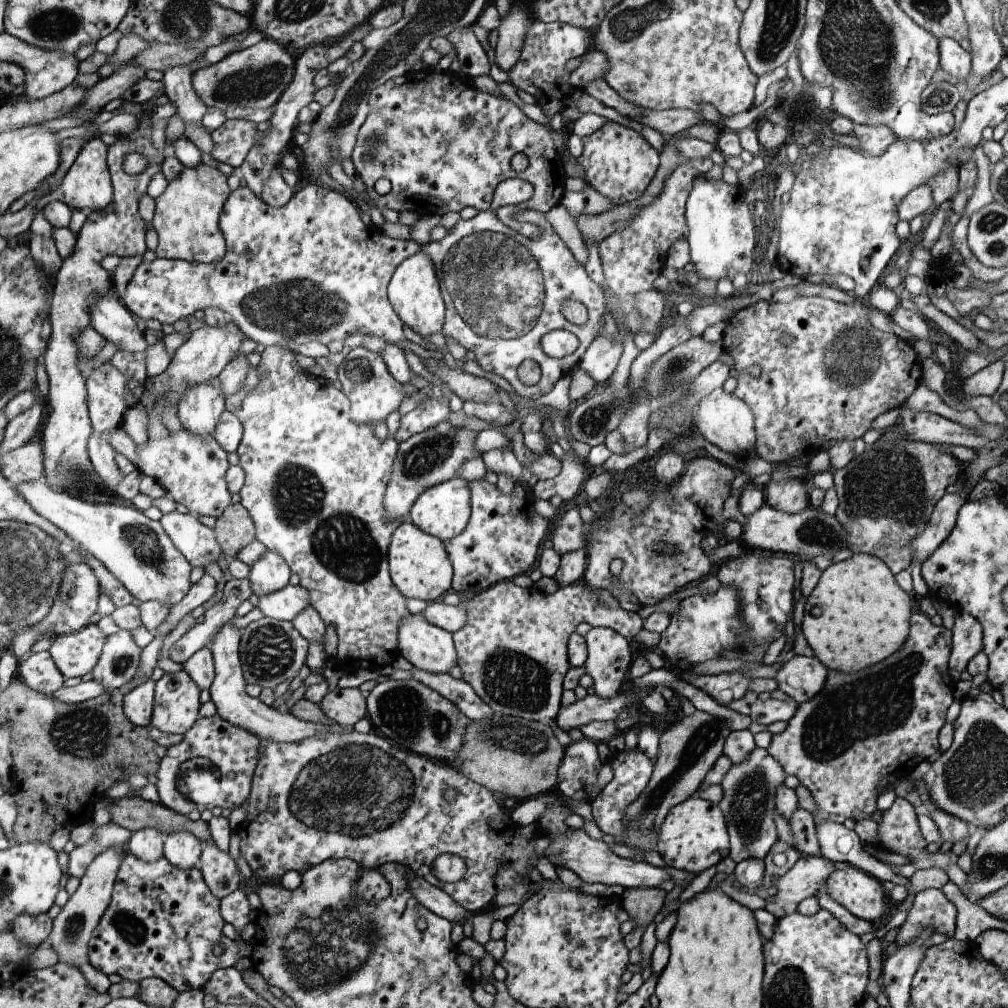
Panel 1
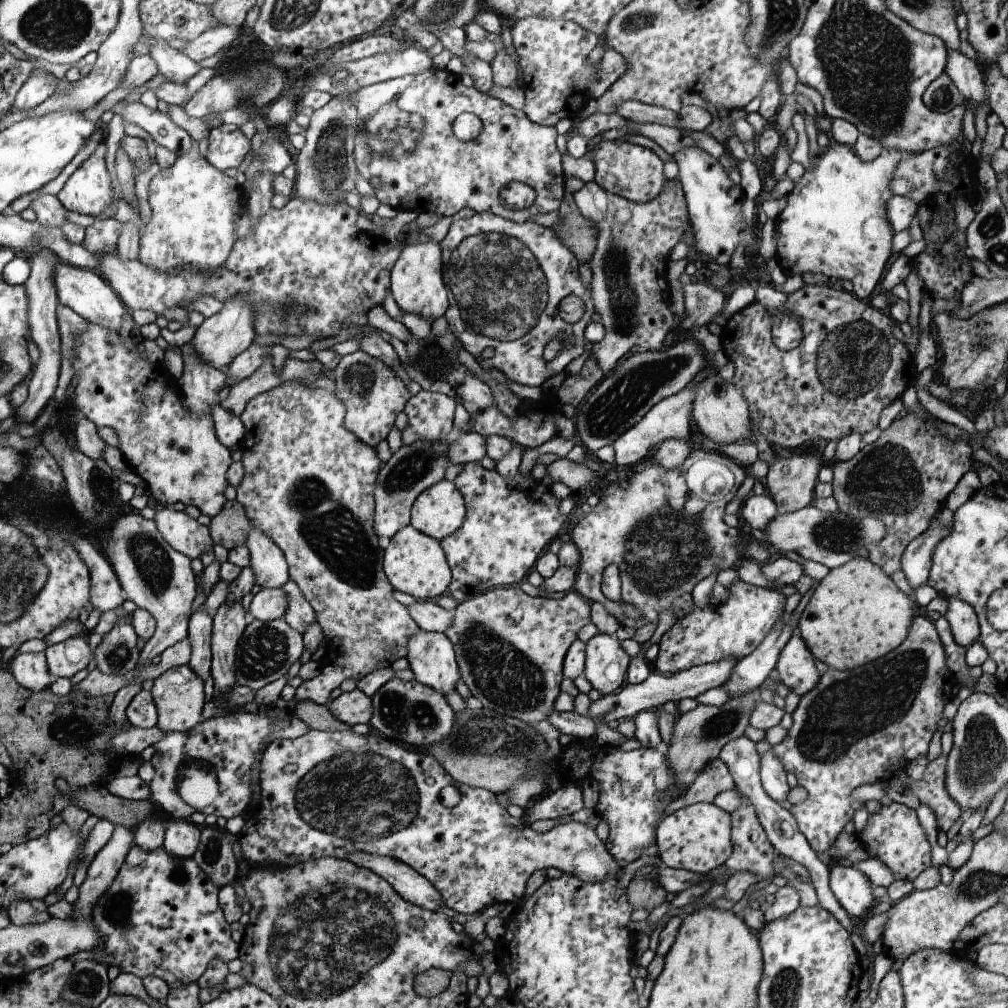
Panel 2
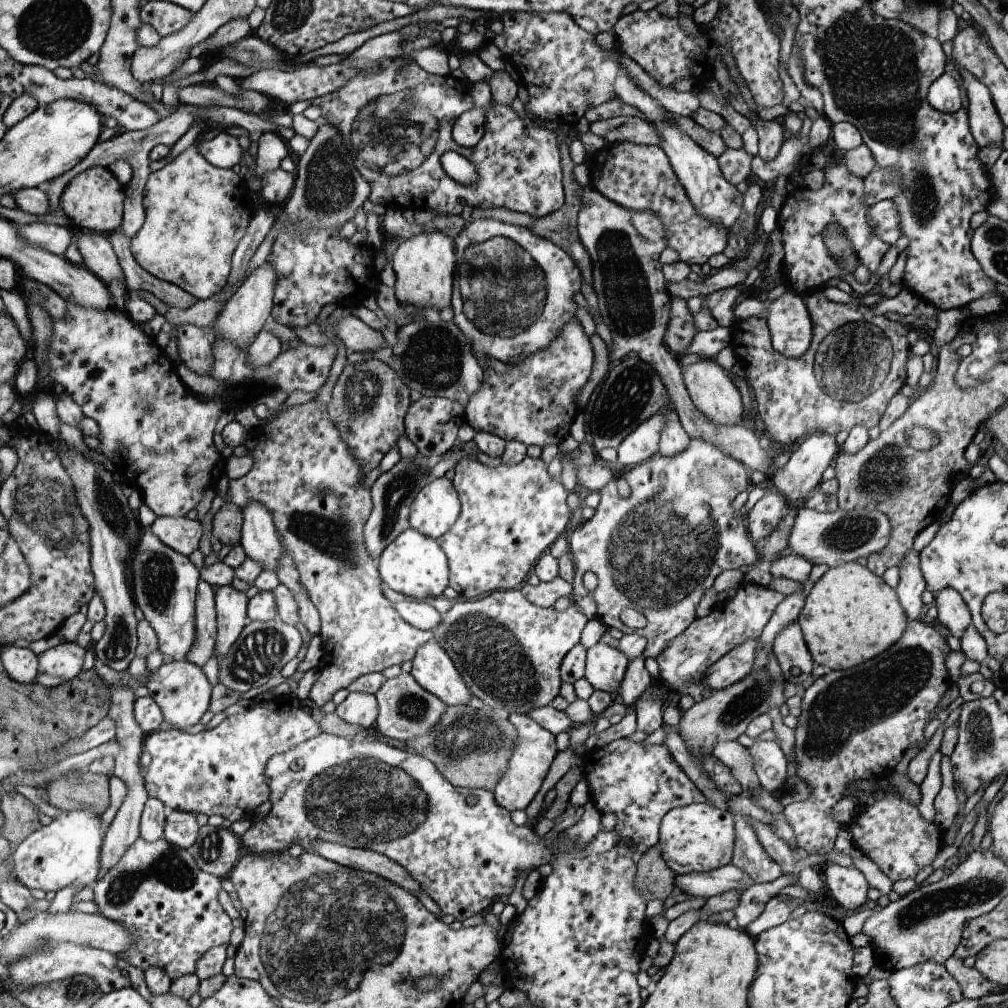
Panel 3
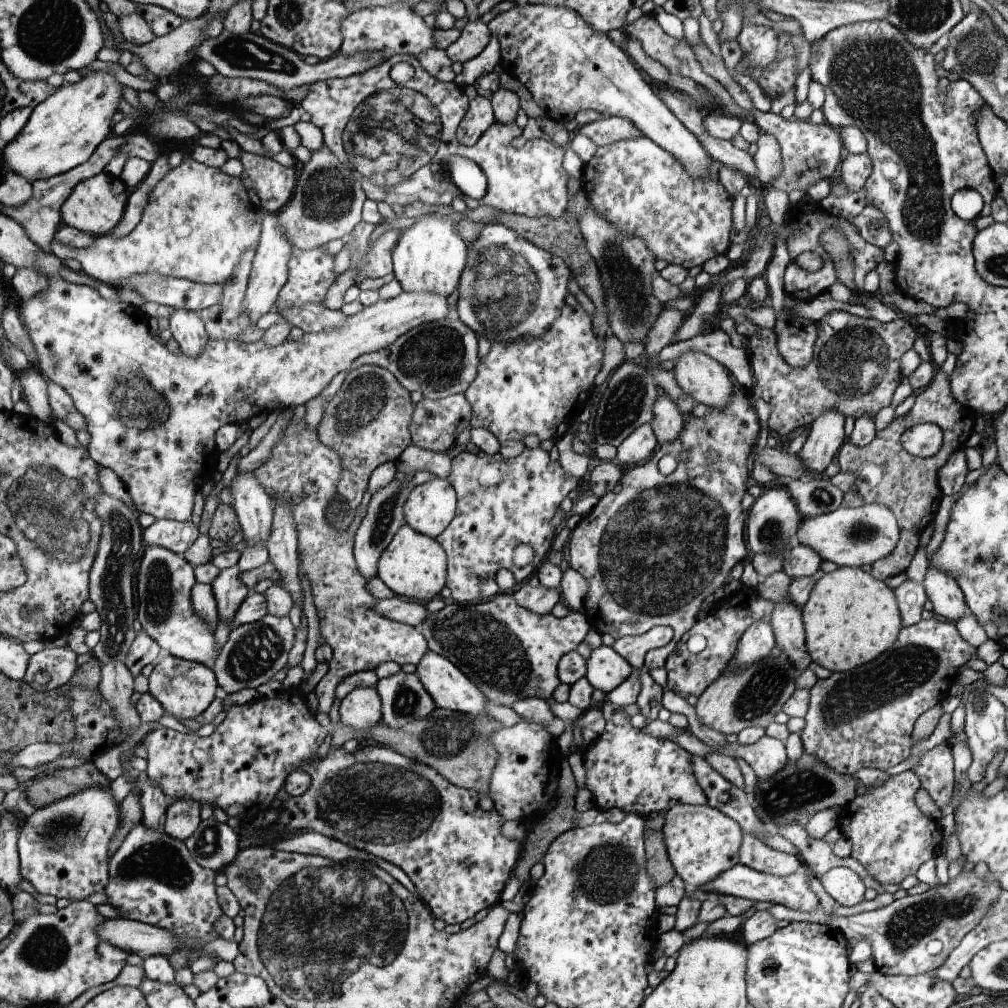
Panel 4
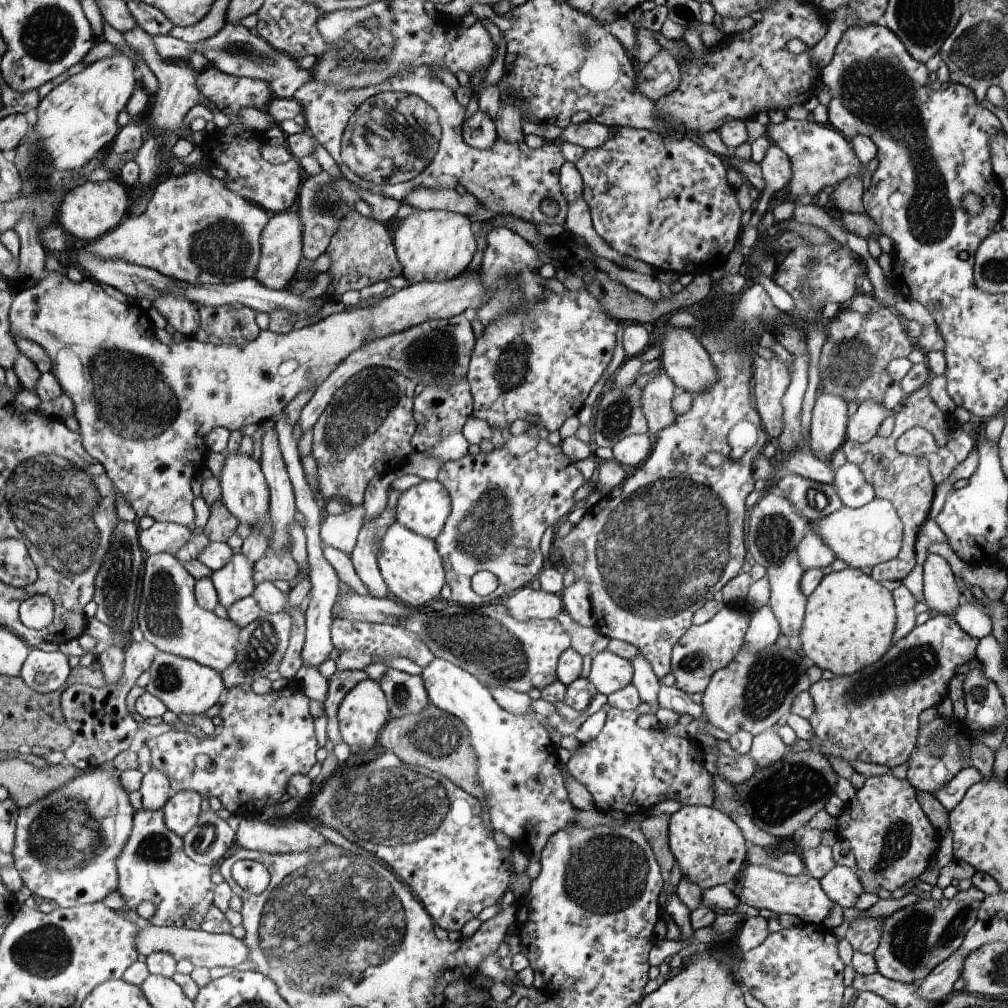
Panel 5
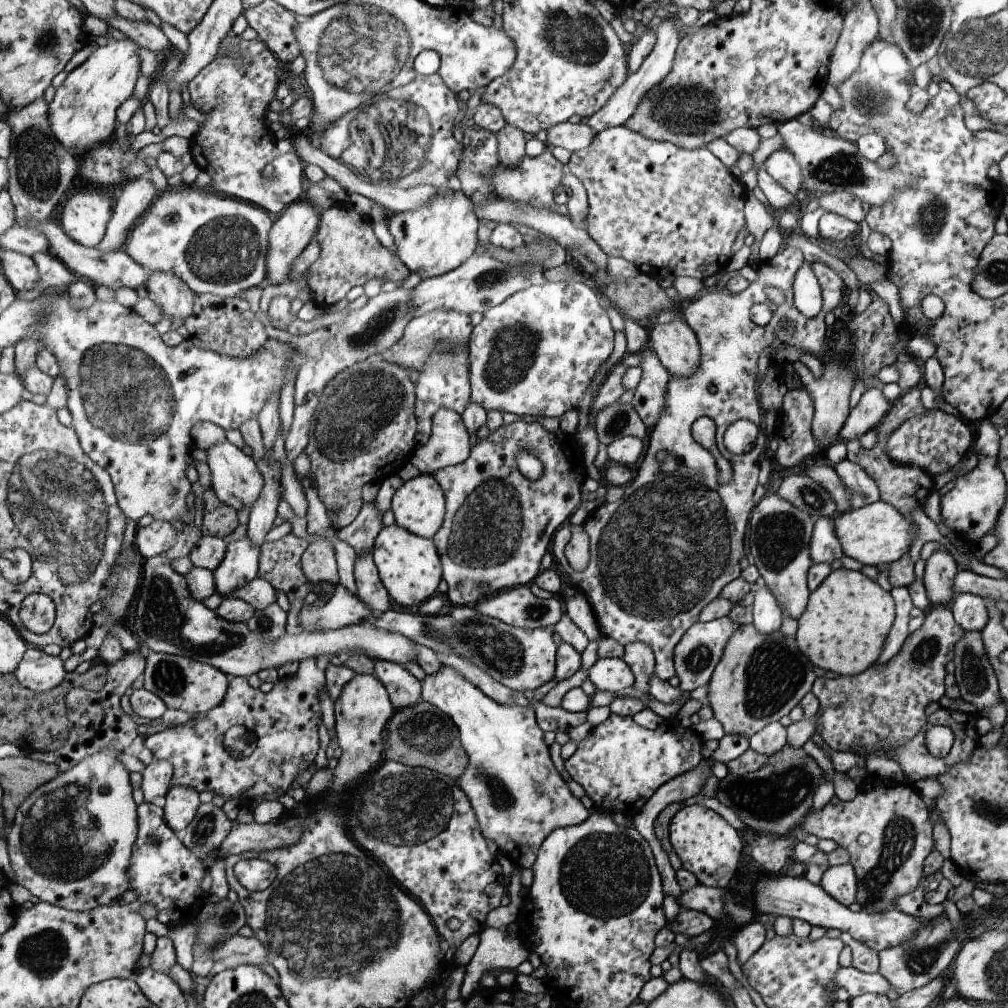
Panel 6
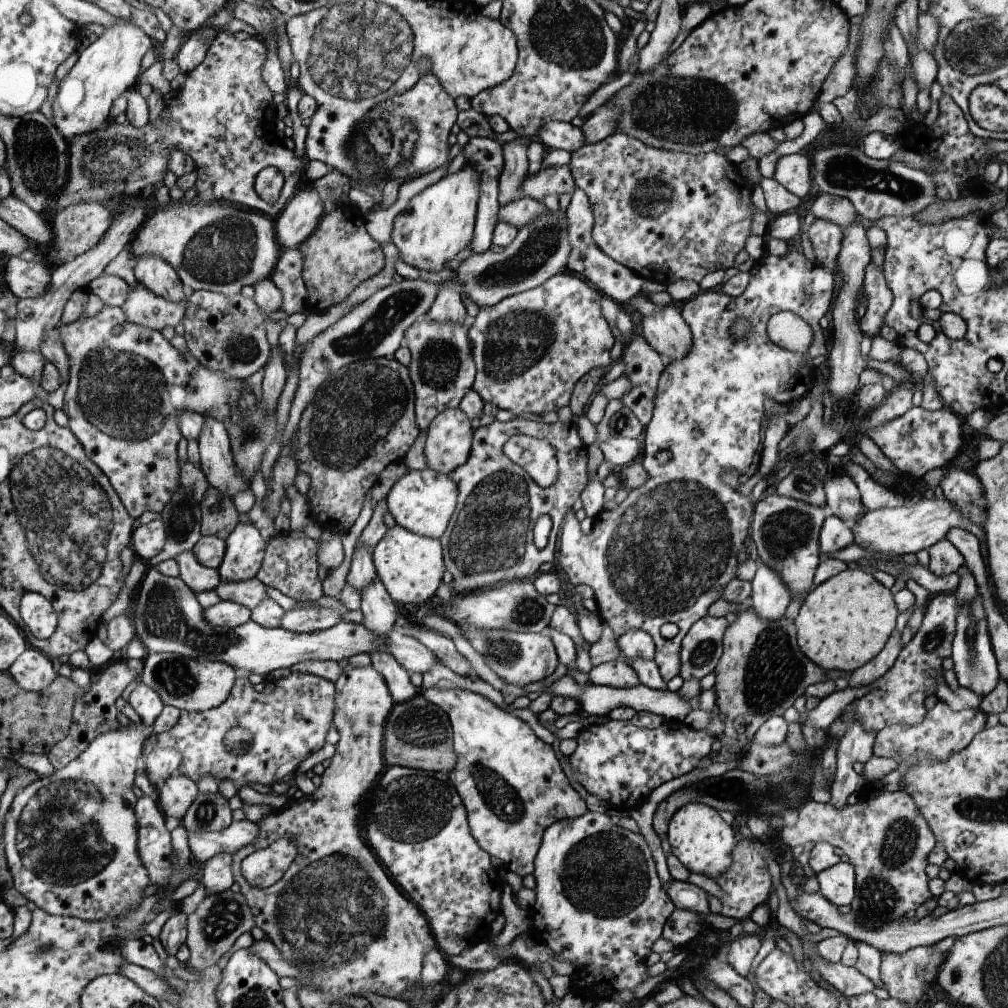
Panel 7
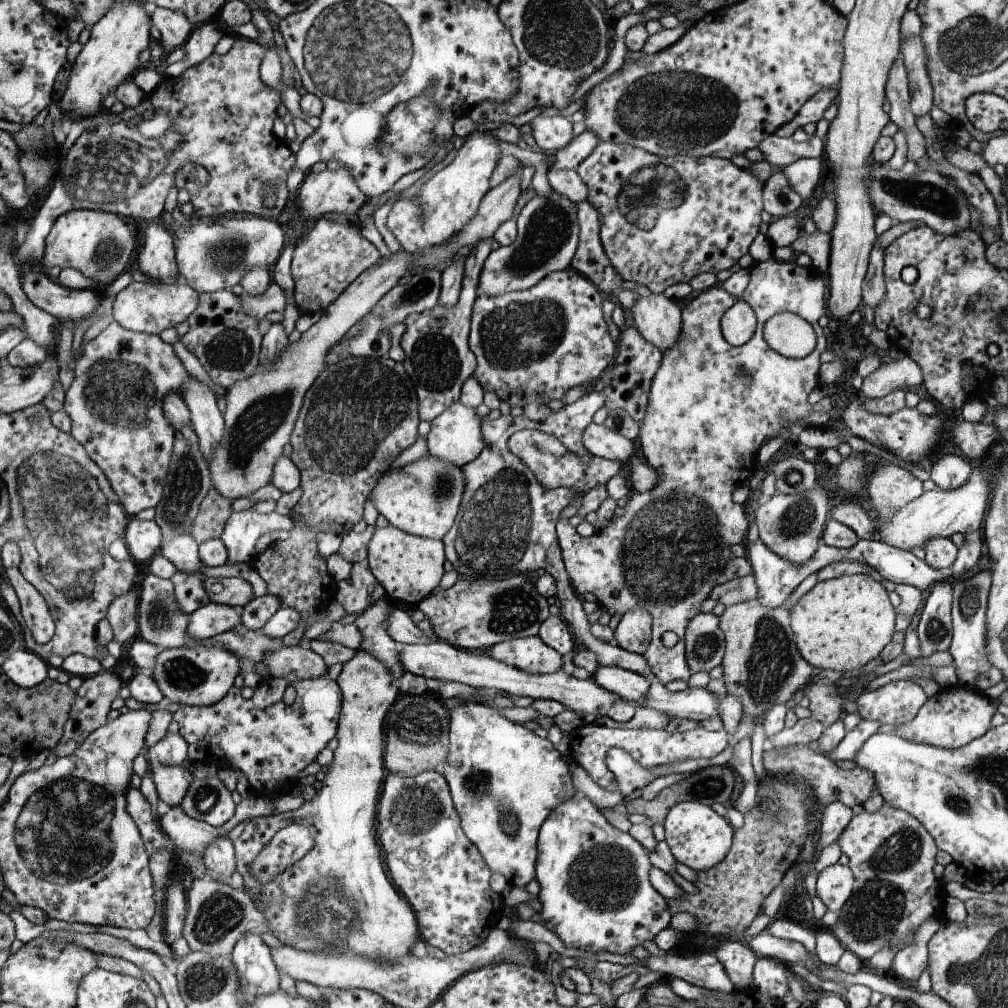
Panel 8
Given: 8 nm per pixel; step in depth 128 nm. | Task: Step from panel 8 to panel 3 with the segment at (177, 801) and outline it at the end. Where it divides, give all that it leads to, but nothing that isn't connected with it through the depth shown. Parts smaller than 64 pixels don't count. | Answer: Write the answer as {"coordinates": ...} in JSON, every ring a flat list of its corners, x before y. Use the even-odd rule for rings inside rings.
{"coordinates":[[168,809,163,838,174,846,188,850,198,840,199,826,196,815]]}

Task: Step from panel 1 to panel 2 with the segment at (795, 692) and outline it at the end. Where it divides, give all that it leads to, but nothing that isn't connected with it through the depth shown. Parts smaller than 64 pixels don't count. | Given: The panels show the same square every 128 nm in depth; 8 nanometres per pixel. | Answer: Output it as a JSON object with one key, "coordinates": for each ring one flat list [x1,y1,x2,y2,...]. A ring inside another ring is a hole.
{"coordinates":[[793,634,780,651,775,668,781,683,800,698,812,690,821,677,813,654,799,634]]}

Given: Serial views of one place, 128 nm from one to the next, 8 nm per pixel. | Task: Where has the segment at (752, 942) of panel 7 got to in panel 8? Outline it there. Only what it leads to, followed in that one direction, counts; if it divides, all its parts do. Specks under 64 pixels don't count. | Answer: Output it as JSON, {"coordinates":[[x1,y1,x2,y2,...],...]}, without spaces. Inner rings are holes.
{"coordinates":[[732,941,719,946,715,955,725,966,736,990,753,986,753,968,759,958,754,950,742,942]]}

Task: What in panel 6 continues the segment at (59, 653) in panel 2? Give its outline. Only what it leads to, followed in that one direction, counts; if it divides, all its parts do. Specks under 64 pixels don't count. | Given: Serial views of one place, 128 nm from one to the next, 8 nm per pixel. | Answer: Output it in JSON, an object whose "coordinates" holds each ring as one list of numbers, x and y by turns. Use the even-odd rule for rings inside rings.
{"coordinates":[[39,647,27,650,14,674,24,687,36,693,55,689,67,676,60,657,48,656]]}

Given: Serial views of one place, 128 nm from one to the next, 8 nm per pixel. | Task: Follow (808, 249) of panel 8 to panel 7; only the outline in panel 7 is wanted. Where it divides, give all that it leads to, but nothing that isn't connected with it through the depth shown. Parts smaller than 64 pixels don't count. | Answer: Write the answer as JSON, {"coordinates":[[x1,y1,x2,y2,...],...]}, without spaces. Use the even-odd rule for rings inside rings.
{"coordinates":[[816,218,814,224,808,231,808,238,814,250,816,260,824,266,824,268,837,268,837,257,840,253,842,241,843,226,838,226,834,222,828,222,822,218]]}

